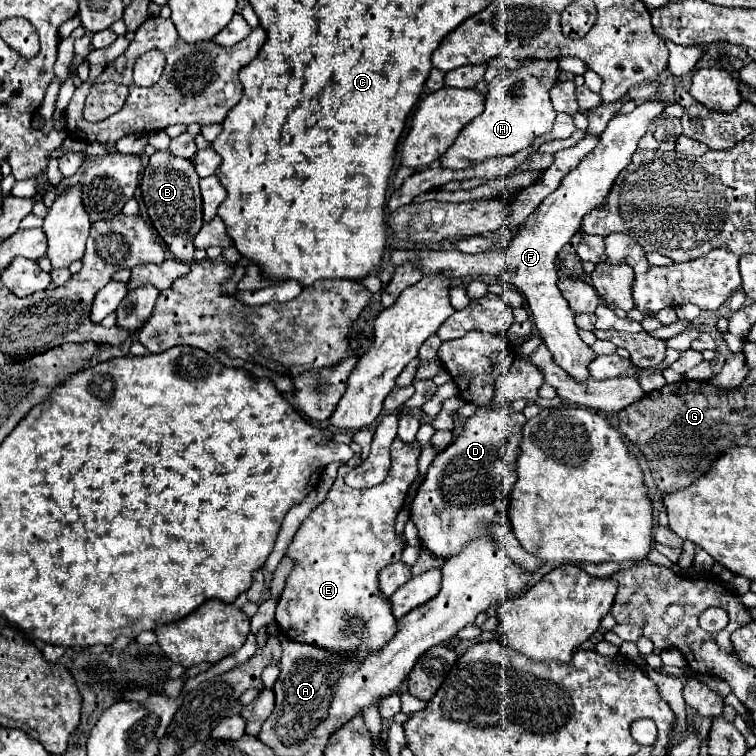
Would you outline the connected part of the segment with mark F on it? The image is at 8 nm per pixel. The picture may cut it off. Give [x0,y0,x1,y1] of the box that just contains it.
[391,102,663,380]

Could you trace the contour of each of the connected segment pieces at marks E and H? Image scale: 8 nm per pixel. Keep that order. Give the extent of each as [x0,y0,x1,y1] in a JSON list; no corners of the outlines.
[[275,438,419,656],[441,60,559,168]]

